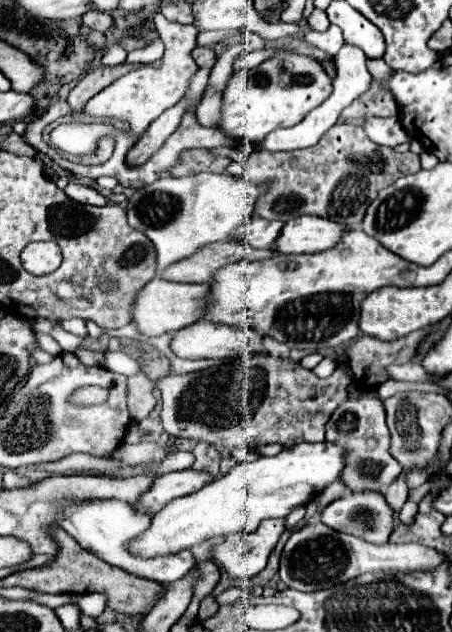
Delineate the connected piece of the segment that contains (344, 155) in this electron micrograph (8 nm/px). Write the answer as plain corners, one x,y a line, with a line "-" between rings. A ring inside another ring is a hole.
336,124
320,138
316,146
292,152
256,150
252,156
244,156
230,146
222,146
220,150
212,152
216,156
246,162
246,176
258,182
272,180
270,190
256,202
258,216
288,222
302,214
314,214
350,228
360,228
368,204
382,188
390,186
404,174
416,174
420,170
420,160
416,154
406,152
400,156
392,148
374,144
358,124
-
372,148
378,148
378,152
366,152

